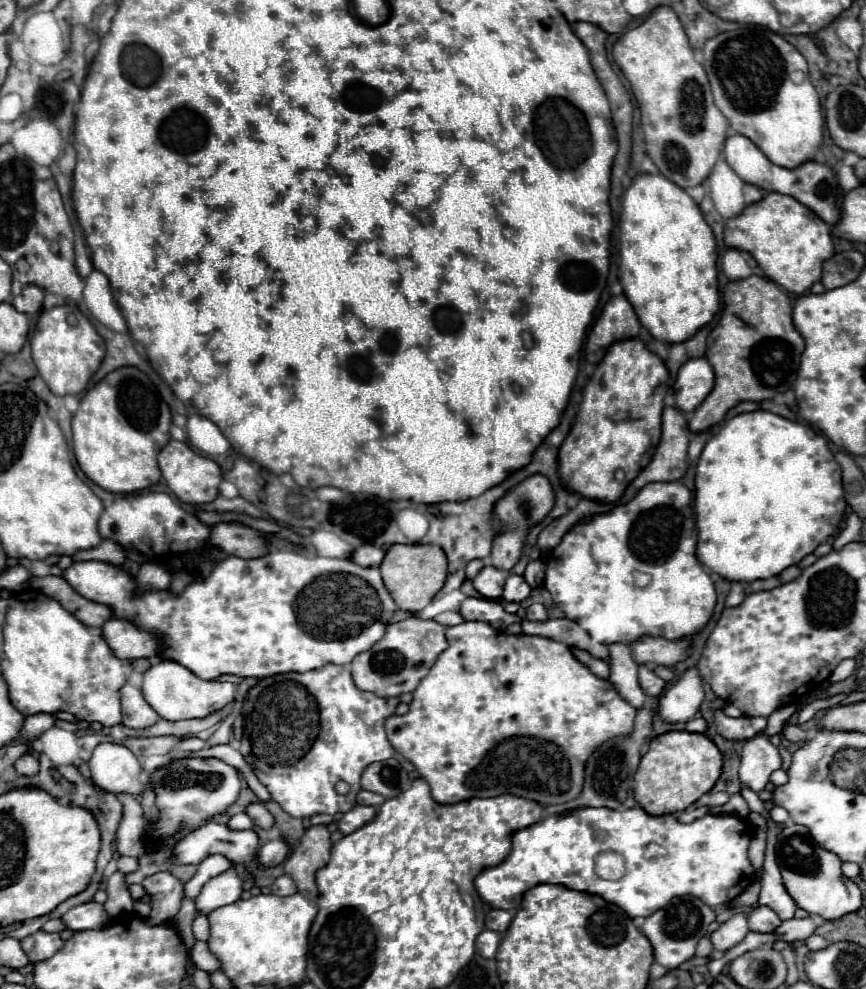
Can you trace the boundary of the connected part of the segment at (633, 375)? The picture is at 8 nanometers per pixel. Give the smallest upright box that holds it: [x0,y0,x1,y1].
[560,338,668,502]

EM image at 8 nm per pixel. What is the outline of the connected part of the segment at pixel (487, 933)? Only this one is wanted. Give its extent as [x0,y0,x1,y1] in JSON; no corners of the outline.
[476,930,500,958]

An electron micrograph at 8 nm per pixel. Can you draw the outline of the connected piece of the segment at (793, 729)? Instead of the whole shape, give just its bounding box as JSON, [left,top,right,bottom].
[782,722,806,744]

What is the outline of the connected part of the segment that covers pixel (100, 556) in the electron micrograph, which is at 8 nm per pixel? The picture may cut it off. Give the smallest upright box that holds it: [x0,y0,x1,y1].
[72,538,122,566]

